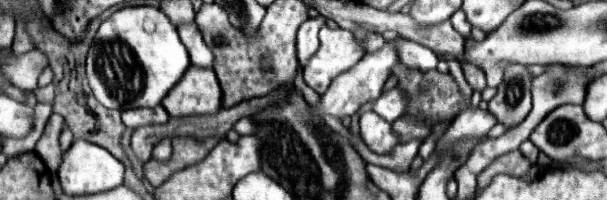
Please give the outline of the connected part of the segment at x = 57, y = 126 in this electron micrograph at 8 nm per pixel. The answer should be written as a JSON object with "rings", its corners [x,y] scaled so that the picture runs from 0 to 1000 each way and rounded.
{"rings":[[[86,570],[76,640],[72,640],[69,690],[63,700],[63,720],[56,740],[56,760],[72,800],[72,820],[86,860],[92,860],[99,830],[99,720],[96,720],[96,700],[99,700],[99,660],[105,650],[105,630],[109,630],[105,580]]]}

